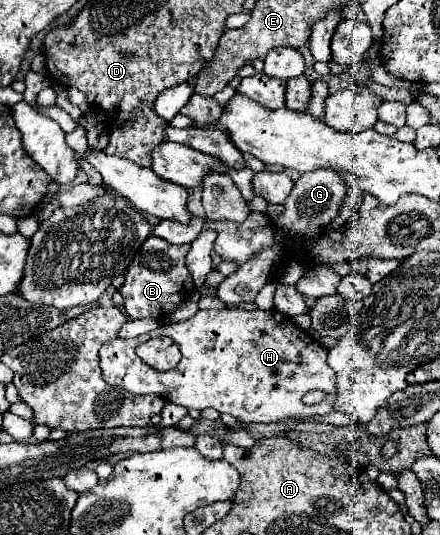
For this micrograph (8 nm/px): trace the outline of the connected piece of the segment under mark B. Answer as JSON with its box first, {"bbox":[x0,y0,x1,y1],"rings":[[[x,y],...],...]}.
{"bbox":[119,236,191,320],"rings":[[[149,236],[141,244],[141,248],[135,252],[133,262],[125,272],[125,282],[119,288],[119,294],[125,300],[125,312],[131,320],[161,318],[171,310],[175,310],[187,298],[187,294],[191,292],[191,276],[185,268],[187,250],[189,250],[189,244],[175,246],[157,236]]]}

